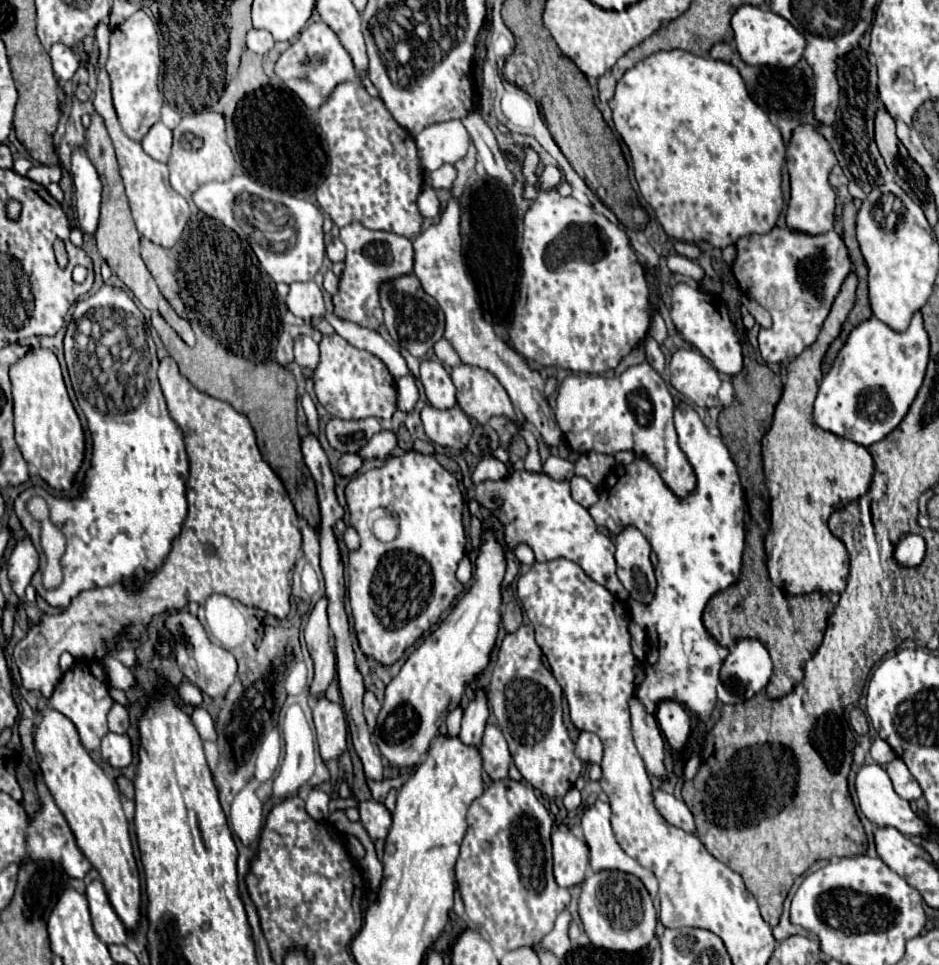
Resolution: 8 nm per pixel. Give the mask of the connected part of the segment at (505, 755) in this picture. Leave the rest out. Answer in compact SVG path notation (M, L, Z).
M486 725L484 739L480 745L480 755L482 755L484 771L492 779L508 777L508 767L512 763L512 757L510 757L508 745L506 745L506 739L496 725Z

